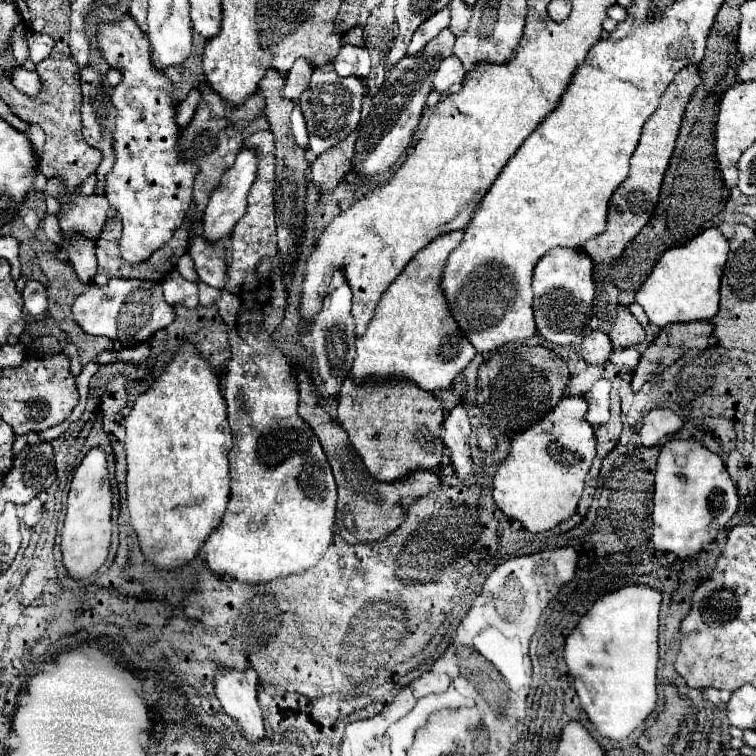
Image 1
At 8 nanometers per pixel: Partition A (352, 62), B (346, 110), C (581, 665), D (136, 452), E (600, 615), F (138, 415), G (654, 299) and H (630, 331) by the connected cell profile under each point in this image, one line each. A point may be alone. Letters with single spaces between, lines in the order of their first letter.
A
B
C E
D F
G
H

